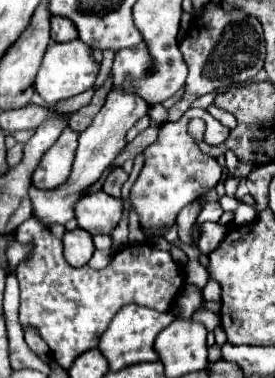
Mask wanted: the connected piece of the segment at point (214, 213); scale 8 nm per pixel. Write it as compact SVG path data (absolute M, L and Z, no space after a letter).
M214 201L214 203L206 203L204 205L204 209L202 209L202 213L198 215L198 221L196 221L196 225L194 225L194 237L198 237L198 233L196 233L196 229L198 229L198 225L202 225L202 223L206 223L206 221L218 221L220 219L220 215L224 213L224 209L220 207L220 203L218 201Z

